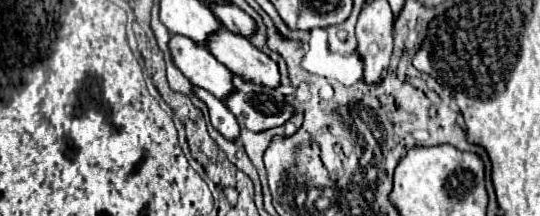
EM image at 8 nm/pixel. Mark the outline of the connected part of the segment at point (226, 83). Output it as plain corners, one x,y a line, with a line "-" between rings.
172,35
170,51
174,65
190,79
192,85
206,89
220,101
226,101
236,91
232,85
232,73
222,63
218,63
208,49
196,47
192,39

